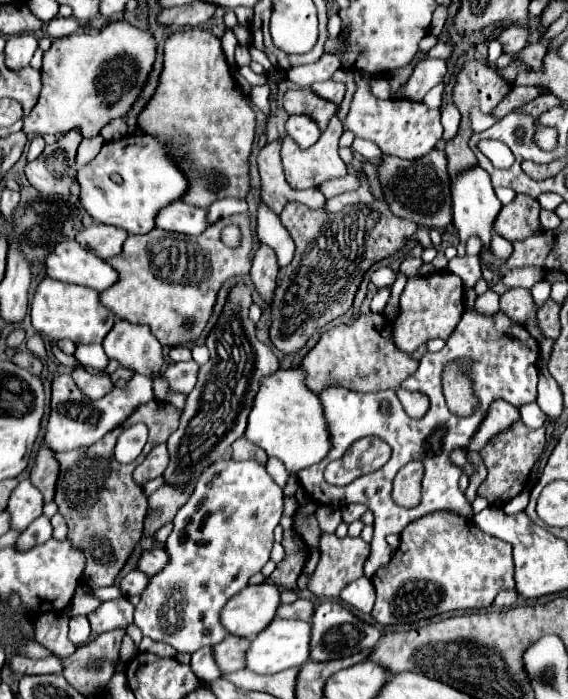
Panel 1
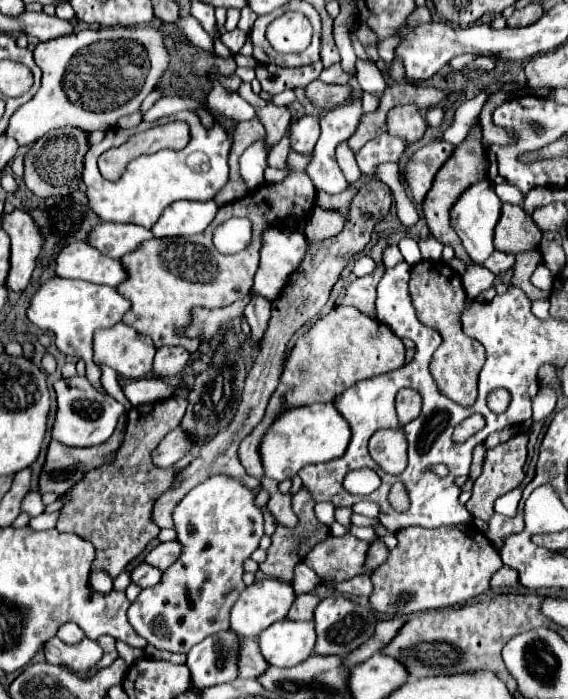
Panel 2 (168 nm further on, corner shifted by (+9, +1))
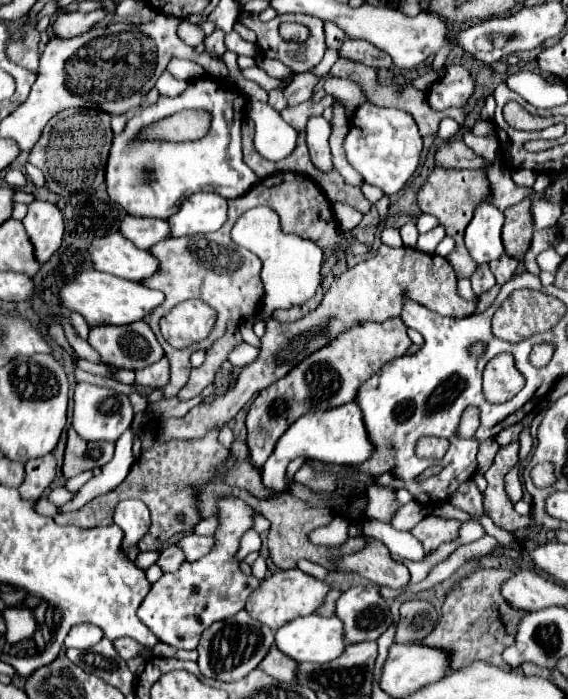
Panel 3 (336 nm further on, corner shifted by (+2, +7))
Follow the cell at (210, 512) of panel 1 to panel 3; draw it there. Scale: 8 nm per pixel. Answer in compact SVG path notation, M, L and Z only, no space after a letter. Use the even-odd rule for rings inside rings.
M223 495L217 497L217 531L215 543L207 555L197 561L185 561L179 571L163 575L151 585L151 591L139 605L139 619L167 645L175 649L195 649L201 633L219 619L229 619L237 615L247 597L261 585L257 577L245 575L235 557L239 543L247 531L253 529L255 511L239 497Z

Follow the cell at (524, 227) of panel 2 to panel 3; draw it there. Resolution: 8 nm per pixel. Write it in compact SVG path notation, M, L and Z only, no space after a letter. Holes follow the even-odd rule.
M527 199L505 209L505 225L503 225L501 237L503 237L507 255L521 259L531 245L533 231L535 231L535 225L531 215L531 203Z

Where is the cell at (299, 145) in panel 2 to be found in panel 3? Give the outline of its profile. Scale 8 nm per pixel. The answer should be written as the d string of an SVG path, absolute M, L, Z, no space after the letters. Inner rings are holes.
M311 117L307 123L307 147L311 153L313 165L329 173L333 169L331 163L331 151L329 151L329 135L331 135L331 125L323 117Z

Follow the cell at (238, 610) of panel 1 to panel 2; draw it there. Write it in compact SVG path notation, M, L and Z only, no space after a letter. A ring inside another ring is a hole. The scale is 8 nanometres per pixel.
M270 579L256 581L244 589L232 607L230 627L242 637L256 637L266 627L282 621L294 605L294 587L290 583Z

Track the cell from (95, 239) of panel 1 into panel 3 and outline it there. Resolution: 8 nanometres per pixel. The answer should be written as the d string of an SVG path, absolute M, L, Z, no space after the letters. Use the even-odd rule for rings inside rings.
M125 217L119 227L121 235L129 239L139 249L149 249L161 239L169 237L169 223L163 219L143 219L143 217Z

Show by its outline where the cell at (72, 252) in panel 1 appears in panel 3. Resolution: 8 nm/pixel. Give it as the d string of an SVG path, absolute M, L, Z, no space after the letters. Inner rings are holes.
M119 233L93 239L89 247L89 259L93 269L123 277L129 281L143 281L157 271L157 259L151 253L137 249L131 241Z

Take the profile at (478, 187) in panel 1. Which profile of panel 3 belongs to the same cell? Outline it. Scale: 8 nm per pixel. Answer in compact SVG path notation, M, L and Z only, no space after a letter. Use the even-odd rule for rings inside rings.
M489 197L477 205L475 215L465 229L465 245L477 263L489 263L505 251L501 241L503 221L503 211L497 209Z

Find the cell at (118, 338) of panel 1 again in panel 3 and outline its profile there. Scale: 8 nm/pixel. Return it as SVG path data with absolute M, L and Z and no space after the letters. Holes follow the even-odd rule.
M135 321L123 327L93 327L89 333L89 345L105 363L133 371L147 367L165 355L155 333L145 321Z

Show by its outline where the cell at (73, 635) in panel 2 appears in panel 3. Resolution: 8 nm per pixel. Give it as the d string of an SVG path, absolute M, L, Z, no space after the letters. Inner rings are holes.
M79 623L79 625L71 627L71 631L67 633L65 647L87 649L87 647L93 647L101 637L103 637L103 631L99 627L87 625L87 623Z

